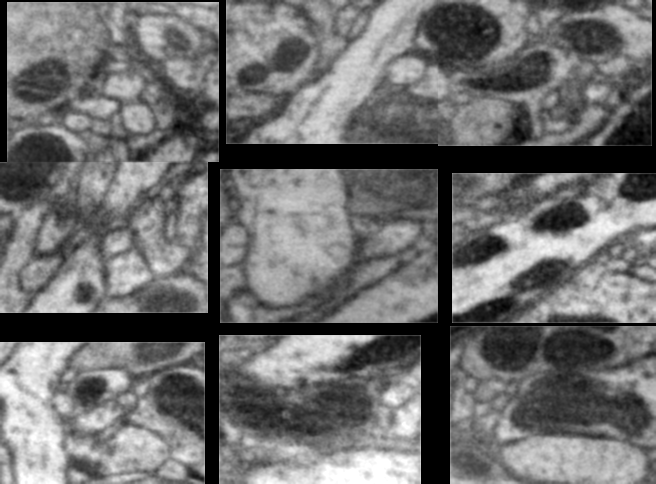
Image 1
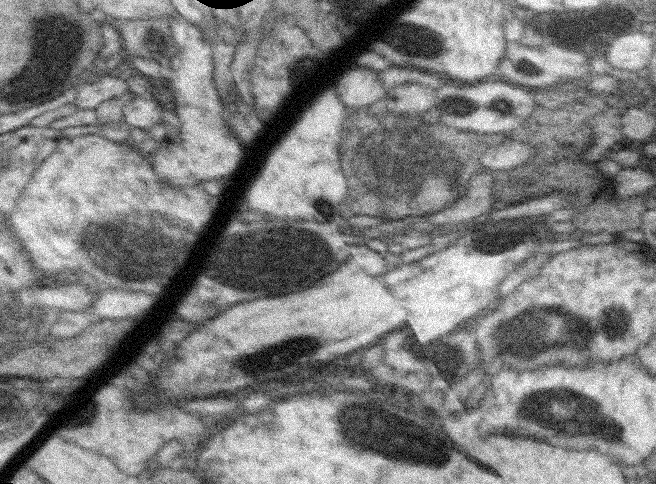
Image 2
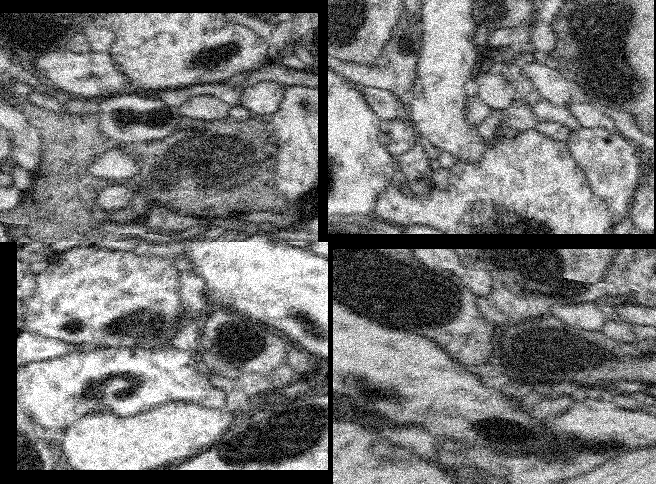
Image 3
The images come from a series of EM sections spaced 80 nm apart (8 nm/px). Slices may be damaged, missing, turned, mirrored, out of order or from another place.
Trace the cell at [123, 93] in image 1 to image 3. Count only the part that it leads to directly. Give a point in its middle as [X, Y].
[553, 86]

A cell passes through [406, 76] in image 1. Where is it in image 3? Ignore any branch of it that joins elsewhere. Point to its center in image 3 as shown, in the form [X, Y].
[264, 98]

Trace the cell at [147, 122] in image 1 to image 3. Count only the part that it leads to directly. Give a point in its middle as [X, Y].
[496, 92]

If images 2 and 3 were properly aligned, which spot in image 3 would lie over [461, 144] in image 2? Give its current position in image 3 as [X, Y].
[160, 152]

